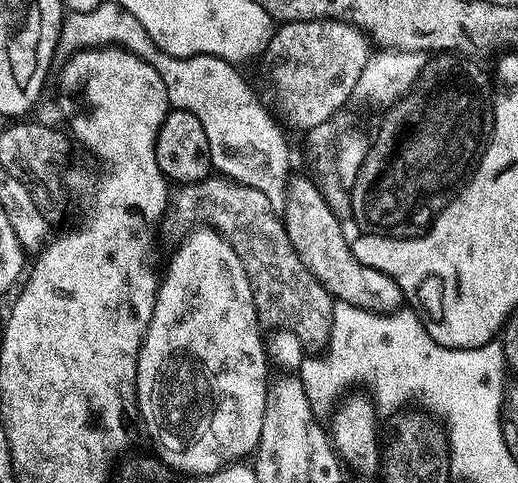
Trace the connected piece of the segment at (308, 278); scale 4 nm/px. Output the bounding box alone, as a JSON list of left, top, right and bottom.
[174,177,334,345]

